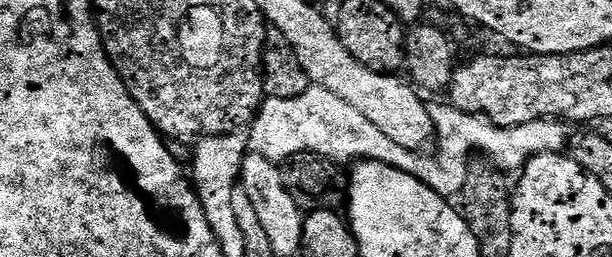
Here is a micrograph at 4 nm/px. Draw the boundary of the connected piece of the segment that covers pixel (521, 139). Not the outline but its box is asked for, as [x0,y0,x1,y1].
[389,111,571,195]

